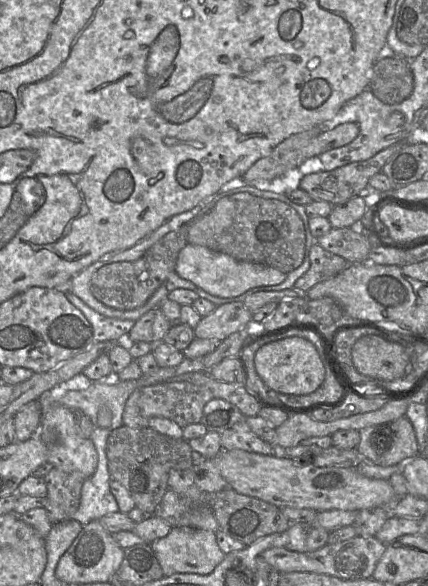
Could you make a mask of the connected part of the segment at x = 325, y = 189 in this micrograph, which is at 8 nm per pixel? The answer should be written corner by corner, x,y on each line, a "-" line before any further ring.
405,143
393,144
365,161
304,175
299,181
299,188
309,193
314,201
324,201
331,205
344,204
370,191
369,179
381,172
390,157

